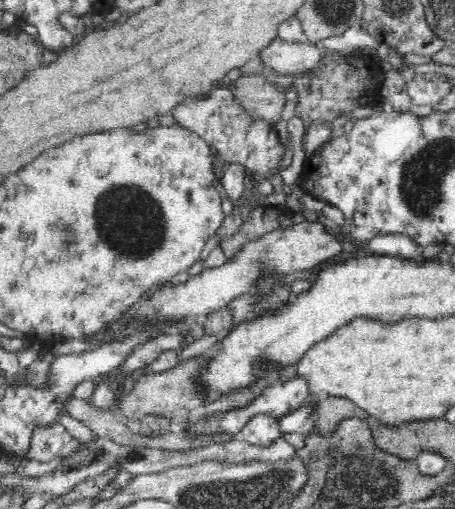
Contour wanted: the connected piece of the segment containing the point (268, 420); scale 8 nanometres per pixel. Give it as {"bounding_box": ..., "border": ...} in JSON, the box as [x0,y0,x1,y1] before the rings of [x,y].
{"bounding_box":[238,414,282,445],"border":[[[252,414],[242,427],[238,437],[251,444],[268,445],[272,440],[282,437],[279,421],[271,414]]]}

